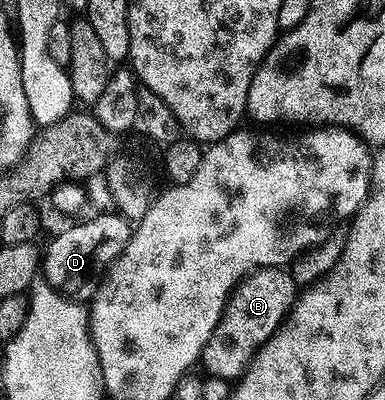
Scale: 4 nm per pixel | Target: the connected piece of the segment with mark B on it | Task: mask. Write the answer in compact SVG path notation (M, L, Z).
M284 266L255 268L236 285L224 304L224 313L216 329L210 338L206 338L206 346L200 351L199 367L204 367L209 377L227 382L239 380L256 351L280 328L298 295L297 277L288 271Z

